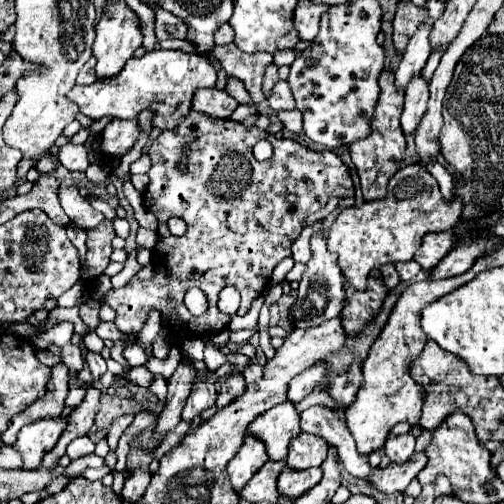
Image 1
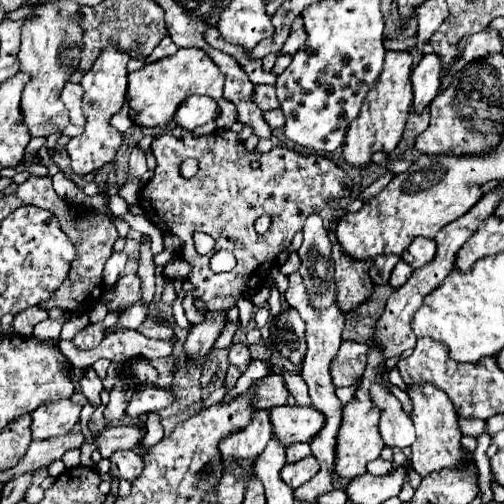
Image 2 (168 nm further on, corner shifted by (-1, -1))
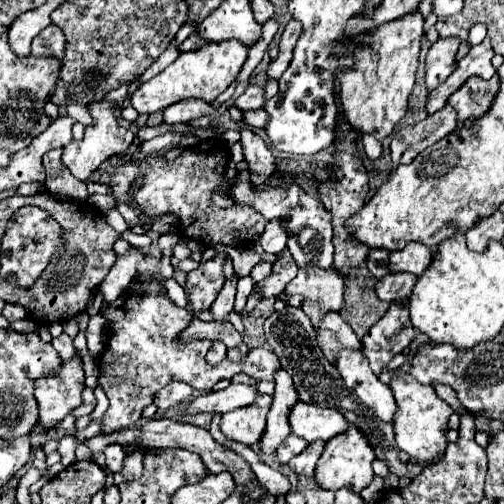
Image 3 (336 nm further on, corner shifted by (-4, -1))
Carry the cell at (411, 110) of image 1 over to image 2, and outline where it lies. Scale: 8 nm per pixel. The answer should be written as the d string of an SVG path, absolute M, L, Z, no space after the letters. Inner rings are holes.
M435 53L423 55L421 61L417 63L417 67L411 73L411 81L413 81L413 109L419 113L423 111L439 93L441 87L441 61Z

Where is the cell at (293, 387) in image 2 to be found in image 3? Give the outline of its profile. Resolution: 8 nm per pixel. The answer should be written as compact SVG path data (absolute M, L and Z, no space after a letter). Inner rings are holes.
M154 281L148 289L128 287L120 297L118 305L104 303L100 313L108 323L108 331L112 333L106 341L106 349L100 357L100 377L98 383L104 387L110 407L104 413L104 429L102 433L112 433L120 429L128 429L128 425L136 425L142 409L152 403L156 391L160 391L170 381L184 381L198 391L210 391L220 379L232 379L236 373L252 371L256 381L274 381L276 371L282 369L282 363L274 351L268 349L250 349L248 359L242 363L222 361L216 367L206 365L204 355L210 349L210 341L176 341L178 333L194 319L192 313L174 305L168 297L158 297L156 291L160 285ZM162 305L162 307L160 307ZM112 363L112 373L110 373ZM214 375L214 377L212 377ZM220 375L220 377L218 377Z

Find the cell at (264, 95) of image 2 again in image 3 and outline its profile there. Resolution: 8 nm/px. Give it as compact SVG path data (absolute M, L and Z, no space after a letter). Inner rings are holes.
M248 85L246 91L236 99L236 107L242 107L242 111L264 109L264 103L266 103L264 87L258 87L258 85Z

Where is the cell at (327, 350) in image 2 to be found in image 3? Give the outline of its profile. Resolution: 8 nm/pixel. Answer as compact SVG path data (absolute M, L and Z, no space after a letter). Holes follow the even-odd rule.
M316 265L300 269L298 275L286 285L286 295L302 297L302 311L312 321L314 329L322 323L324 315L340 313L344 305L344 277L338 271L322 271Z

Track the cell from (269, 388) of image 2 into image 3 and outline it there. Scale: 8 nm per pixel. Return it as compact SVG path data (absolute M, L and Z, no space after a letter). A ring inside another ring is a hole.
M230 385L222 391L210 391L200 397L196 397L184 413L196 415L200 411L210 411L210 413L228 413L240 407L248 407L256 401L258 389L256 385Z

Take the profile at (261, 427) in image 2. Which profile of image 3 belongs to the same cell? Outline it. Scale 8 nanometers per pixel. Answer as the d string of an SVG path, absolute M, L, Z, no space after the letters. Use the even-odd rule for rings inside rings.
M262 395L262 399L254 403L254 407L244 407L238 411L224 413L220 421L222 433L228 439L244 443L248 447L258 443L258 439L262 437L262 431L266 429L266 415L270 411L270 403L272 403L272 397Z

